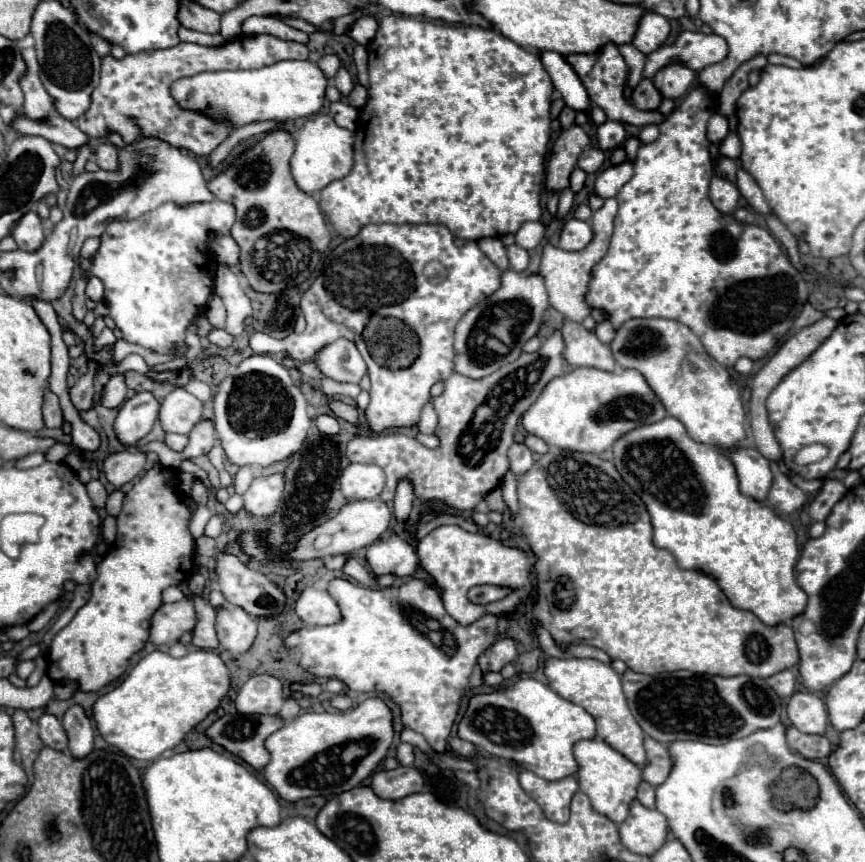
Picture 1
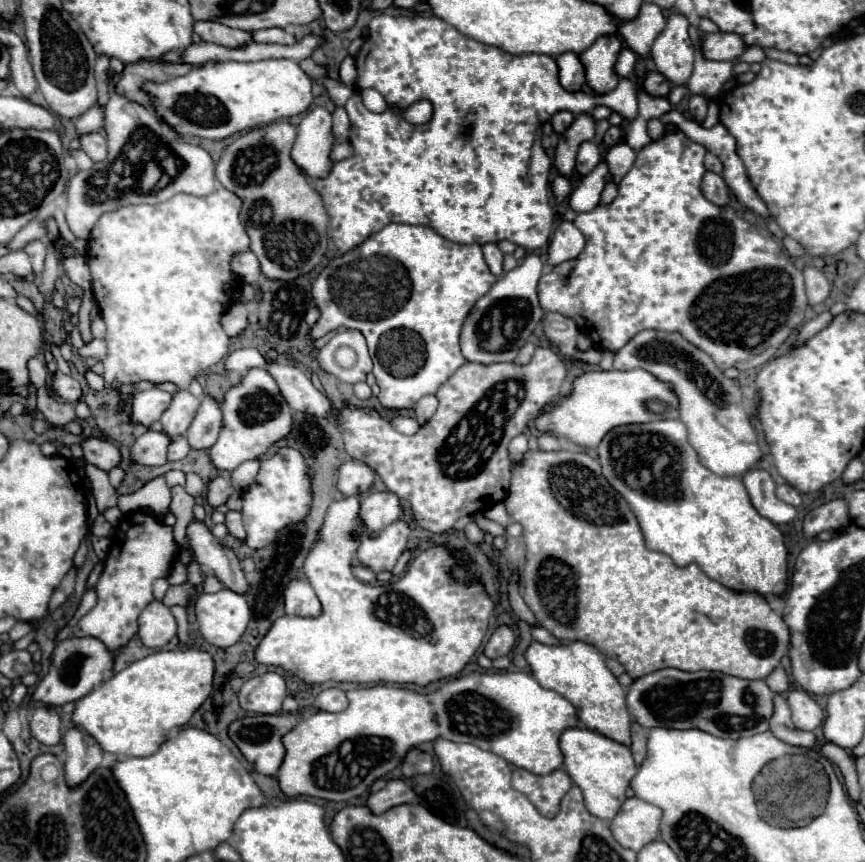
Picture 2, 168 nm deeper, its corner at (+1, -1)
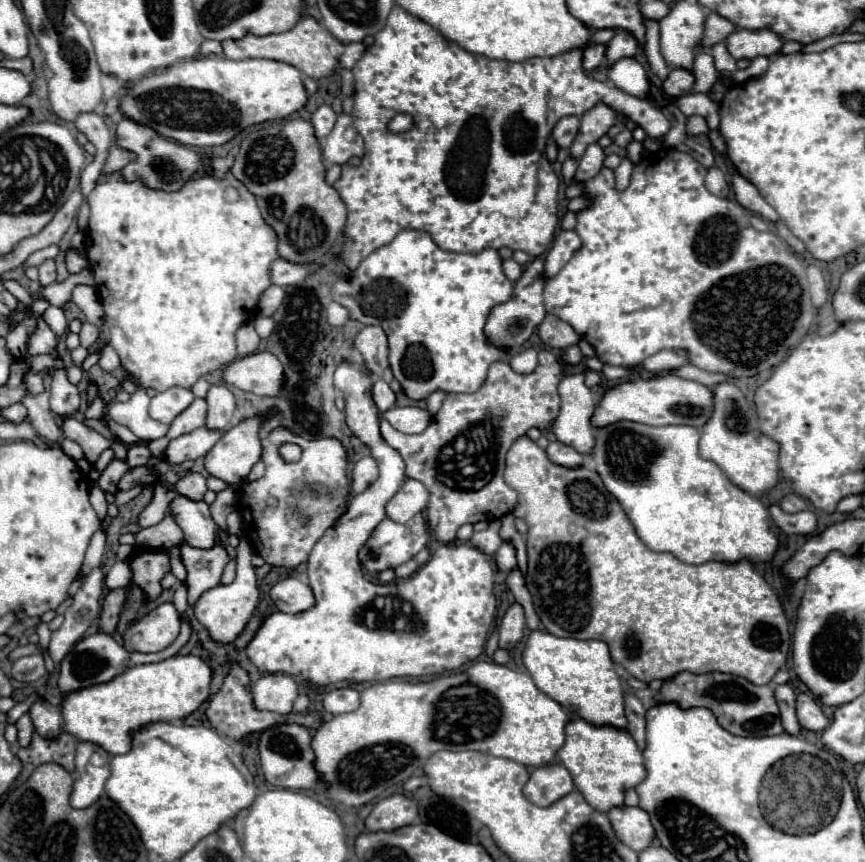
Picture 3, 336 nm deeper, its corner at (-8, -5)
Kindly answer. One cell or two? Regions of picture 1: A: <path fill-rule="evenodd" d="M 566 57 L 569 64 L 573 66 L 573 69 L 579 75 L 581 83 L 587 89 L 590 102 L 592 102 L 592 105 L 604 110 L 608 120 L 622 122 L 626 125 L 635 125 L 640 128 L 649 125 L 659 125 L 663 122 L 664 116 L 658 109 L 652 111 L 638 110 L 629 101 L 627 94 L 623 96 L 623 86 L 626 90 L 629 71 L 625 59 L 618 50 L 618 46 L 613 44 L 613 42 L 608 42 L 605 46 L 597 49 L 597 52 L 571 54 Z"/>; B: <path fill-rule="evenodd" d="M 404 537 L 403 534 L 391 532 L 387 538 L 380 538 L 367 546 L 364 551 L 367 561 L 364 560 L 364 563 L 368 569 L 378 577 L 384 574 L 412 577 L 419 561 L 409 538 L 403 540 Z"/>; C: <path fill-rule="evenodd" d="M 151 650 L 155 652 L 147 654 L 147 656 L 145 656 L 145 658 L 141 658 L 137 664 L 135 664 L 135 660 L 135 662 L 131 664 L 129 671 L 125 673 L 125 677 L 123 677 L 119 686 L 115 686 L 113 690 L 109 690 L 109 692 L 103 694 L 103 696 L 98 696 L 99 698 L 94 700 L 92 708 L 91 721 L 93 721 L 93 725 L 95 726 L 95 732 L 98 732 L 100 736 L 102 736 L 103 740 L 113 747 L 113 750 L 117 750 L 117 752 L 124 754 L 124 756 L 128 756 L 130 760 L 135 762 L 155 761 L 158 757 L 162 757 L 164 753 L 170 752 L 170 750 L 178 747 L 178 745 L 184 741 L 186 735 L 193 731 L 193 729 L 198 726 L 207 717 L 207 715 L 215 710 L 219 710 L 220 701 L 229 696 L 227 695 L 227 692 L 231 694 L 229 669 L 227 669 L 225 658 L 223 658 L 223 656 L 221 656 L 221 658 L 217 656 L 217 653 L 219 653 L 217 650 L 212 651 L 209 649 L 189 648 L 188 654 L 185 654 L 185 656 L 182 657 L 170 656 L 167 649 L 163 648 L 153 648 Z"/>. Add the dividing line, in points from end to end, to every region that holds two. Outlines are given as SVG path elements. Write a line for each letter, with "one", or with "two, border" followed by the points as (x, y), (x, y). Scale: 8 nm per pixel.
A: one
B: one
C: one

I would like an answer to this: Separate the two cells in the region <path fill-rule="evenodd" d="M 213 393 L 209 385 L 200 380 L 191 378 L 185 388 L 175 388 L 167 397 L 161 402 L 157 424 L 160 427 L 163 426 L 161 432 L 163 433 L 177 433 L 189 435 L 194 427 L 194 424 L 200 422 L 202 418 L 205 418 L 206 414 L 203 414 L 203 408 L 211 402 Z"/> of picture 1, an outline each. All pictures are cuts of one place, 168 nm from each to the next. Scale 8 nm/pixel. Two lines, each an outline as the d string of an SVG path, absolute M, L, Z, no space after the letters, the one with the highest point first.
M191 378L190 382L188 382L187 386L185 386L185 390L196 396L201 403L209 404L213 397L213 393L209 385L205 384L205 382L200 382L200 380Z
M175 388L163 402L160 403L157 424L163 426L163 433L177 433L189 435L194 424L205 418L203 408L206 404L201 403L196 396L187 392L185 388Z

